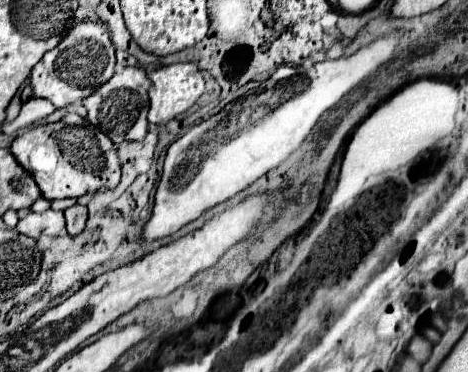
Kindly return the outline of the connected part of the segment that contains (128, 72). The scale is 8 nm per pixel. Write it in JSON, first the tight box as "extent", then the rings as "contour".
{"extent":[83,67,151,145],"contour":[[[125,67],[117,71],[105,85],[101,85],[91,97],[83,101],[89,123],[99,127],[115,145],[123,141],[141,141],[147,135],[149,87],[151,87],[151,81],[141,67]]]}

